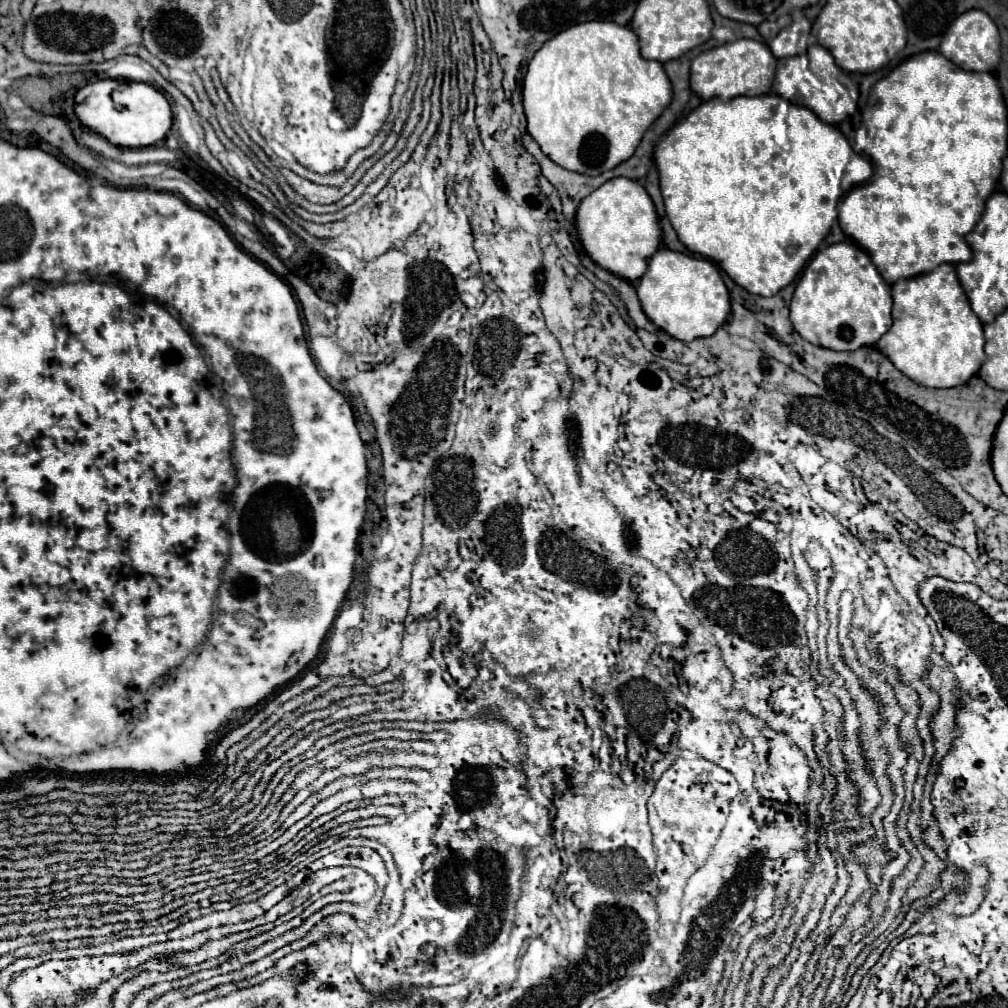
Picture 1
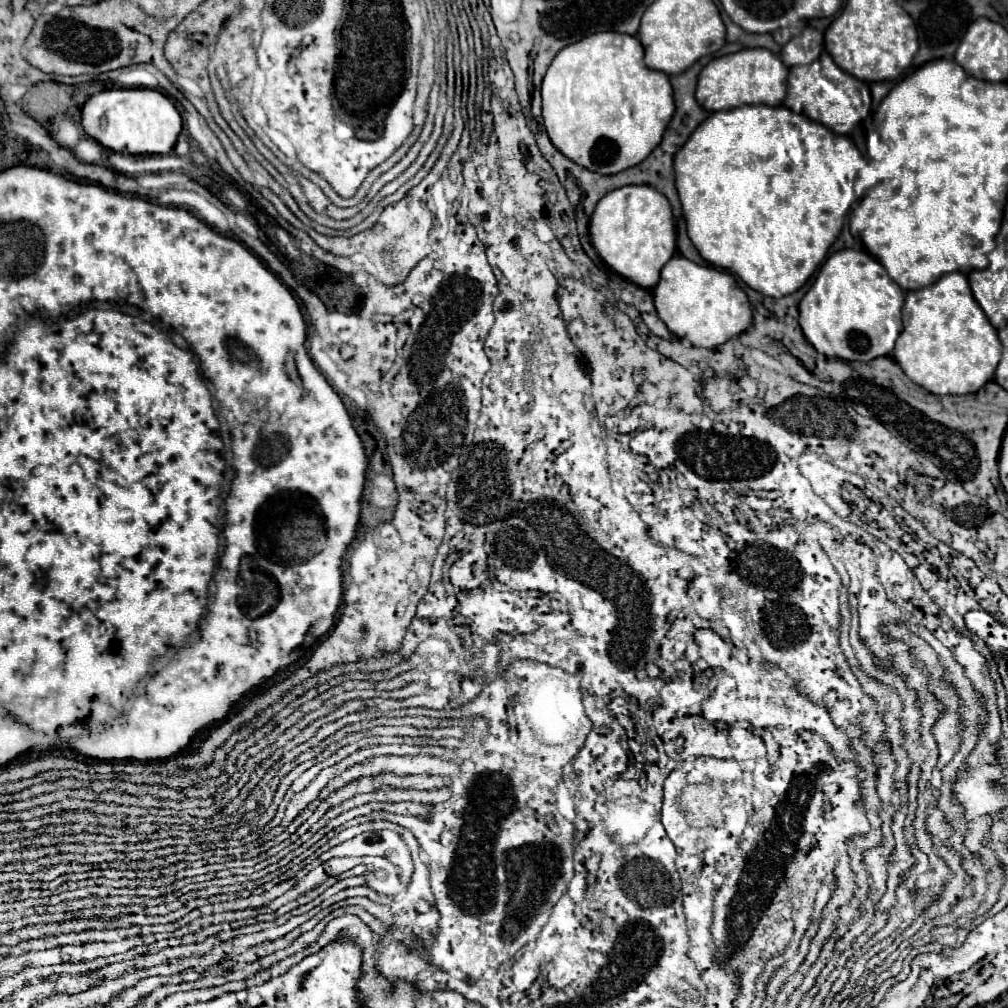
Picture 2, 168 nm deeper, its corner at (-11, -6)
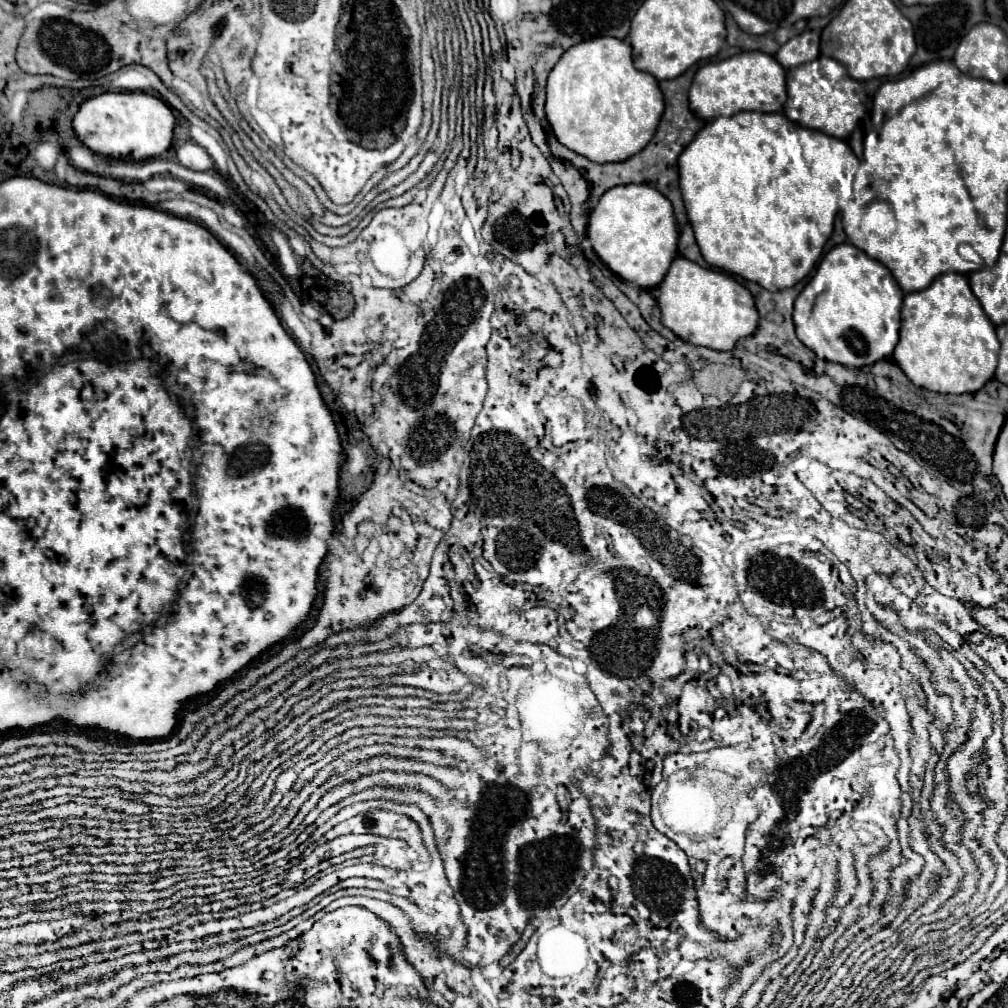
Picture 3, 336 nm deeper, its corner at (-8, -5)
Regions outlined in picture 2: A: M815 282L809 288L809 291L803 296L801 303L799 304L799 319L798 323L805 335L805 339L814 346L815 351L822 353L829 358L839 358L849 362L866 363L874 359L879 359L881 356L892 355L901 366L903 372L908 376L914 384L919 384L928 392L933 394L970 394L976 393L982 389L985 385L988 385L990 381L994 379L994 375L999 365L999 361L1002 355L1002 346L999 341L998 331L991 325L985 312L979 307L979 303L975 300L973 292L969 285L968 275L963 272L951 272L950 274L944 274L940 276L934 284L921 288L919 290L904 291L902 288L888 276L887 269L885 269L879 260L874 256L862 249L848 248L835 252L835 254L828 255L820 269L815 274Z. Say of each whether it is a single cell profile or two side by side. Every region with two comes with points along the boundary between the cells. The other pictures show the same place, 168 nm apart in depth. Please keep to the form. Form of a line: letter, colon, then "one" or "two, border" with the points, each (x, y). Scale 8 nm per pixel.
A: two, border (906, 291), (901, 309), (902, 329), (894, 342), (891, 350), (892, 354)

